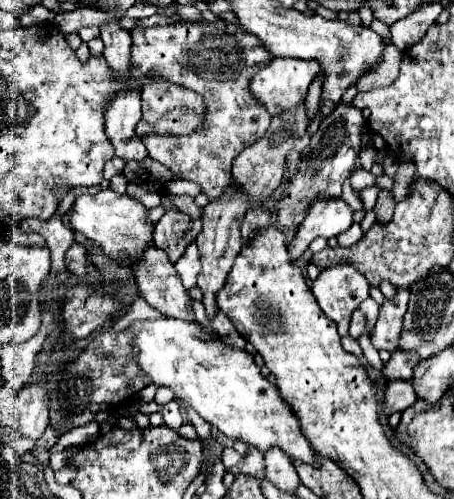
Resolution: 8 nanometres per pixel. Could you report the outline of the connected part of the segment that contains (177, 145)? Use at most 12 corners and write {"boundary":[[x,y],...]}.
{"boundary":[[223,19],[131,31],[129,79],[203,95],[201,131],[149,157],[209,201],[271,115],[271,53]]}

